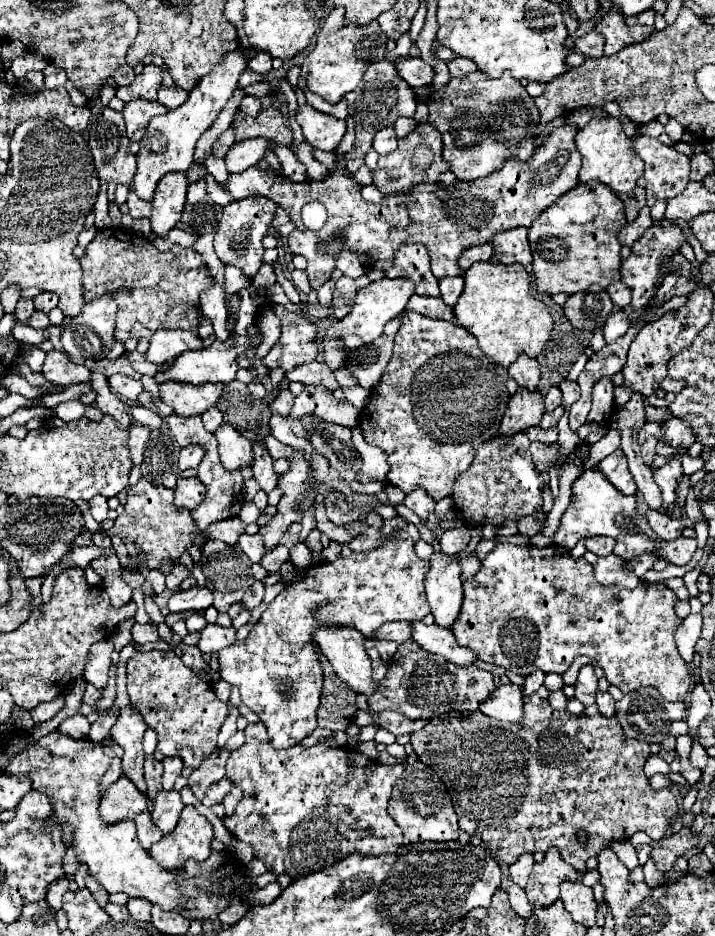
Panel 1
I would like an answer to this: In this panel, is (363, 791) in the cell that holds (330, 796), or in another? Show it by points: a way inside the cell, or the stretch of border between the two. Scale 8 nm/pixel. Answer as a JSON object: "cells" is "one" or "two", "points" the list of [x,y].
{"cells":"one","points":[[360,797]]}

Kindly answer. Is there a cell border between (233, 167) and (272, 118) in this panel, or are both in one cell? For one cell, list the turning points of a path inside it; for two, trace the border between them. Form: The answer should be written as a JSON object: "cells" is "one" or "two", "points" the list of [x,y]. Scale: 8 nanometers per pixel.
{"cells":"two","points":[[235,142],[239,143],[240,141],[245,141],[248,139],[264,138],[269,139],[273,143]]}

